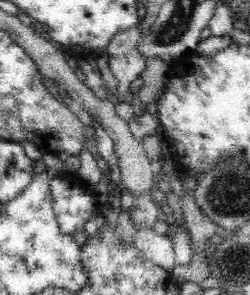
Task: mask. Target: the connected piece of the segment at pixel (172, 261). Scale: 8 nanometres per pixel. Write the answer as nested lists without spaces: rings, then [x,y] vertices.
[[[136,229],[134,246],[140,250],[147,261],[165,270],[173,270],[176,265],[176,254],[172,244],[171,236],[160,235],[153,229]]]

